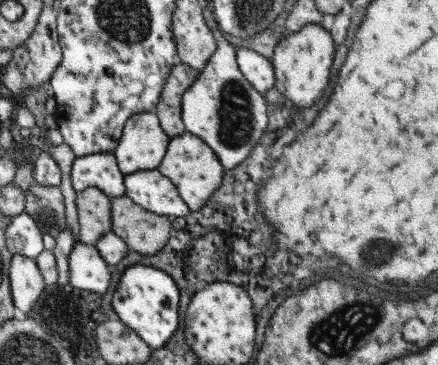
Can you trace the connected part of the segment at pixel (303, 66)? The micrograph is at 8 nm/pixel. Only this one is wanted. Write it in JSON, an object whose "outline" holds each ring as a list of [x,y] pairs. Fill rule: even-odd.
{"outline":[[[306,24],[302,30],[284,37],[274,48],[275,87],[295,106],[310,108],[318,104],[330,88],[330,70],[334,64],[335,42],[330,31],[320,24]]]}

